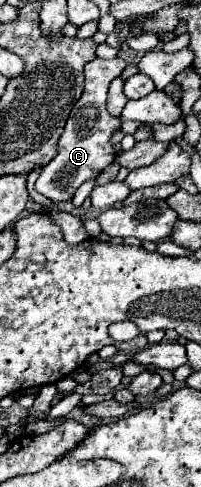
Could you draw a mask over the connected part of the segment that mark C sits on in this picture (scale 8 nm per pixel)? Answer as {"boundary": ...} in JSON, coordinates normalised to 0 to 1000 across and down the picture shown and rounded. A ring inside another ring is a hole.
{"boundary":[[[478,117],[468,125],[428,129],[418,138],[418,191],[398,207],[358,220],[358,232],[328,248],[318,273],[289,290],[289,318],[219,339],[189,372],[179,372],[179,392],[239,405],[269,417],[299,413],[348,413],[368,405],[368,392],[438,368],[478,368],[478,359],[537,343],[567,331],[567,302],[547,294],[547,277],[597,261],[597,244],[537,236],[527,228],[527,199],[537,199],[537,179],[557,162],[577,162],[627,138],[627,125],[607,117],[567,121],[498,121]]]}

